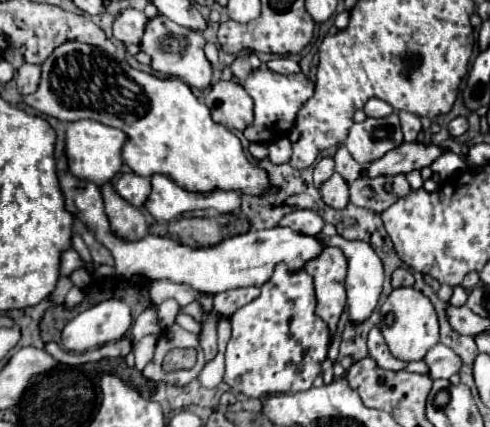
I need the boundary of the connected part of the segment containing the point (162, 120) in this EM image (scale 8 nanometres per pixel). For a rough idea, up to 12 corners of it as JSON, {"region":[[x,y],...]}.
{"region":[[77,41],[23,101],[191,193],[277,191],[183,81]]}

